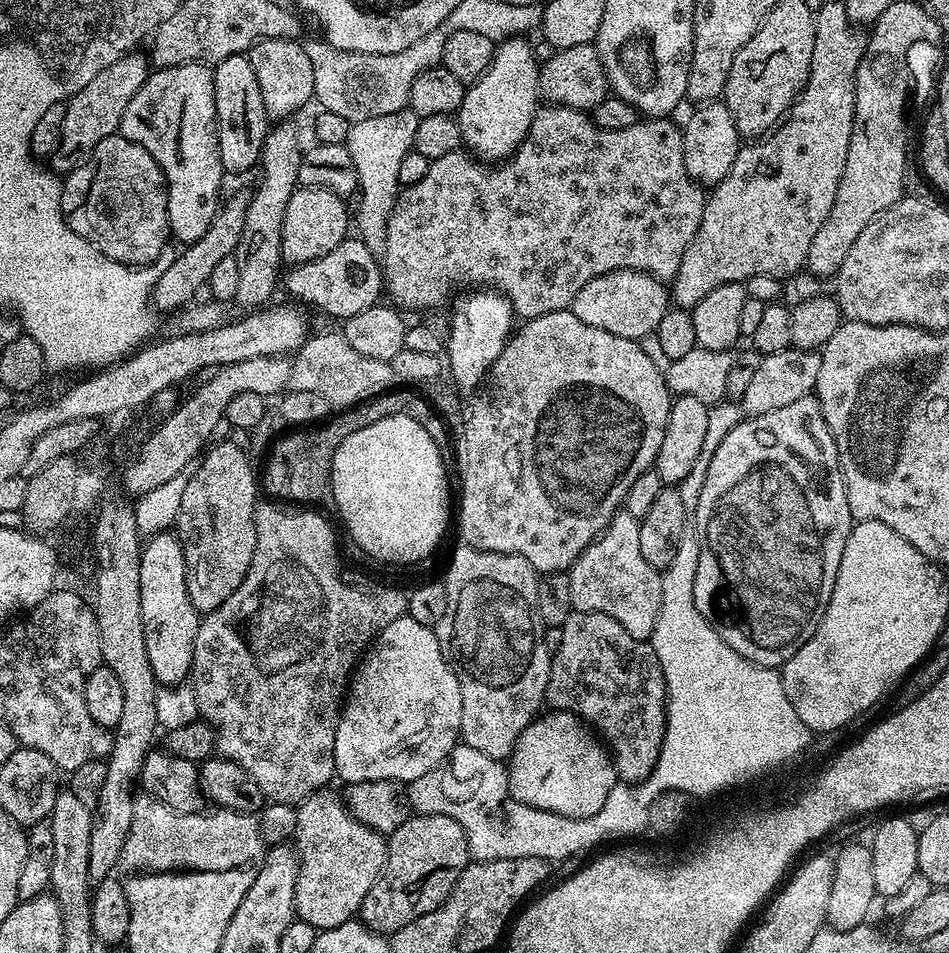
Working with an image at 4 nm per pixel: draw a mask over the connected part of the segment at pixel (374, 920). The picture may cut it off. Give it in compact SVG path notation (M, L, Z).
M419 814L409 815L398 830L394 830L387 837L388 856L384 859L384 869L380 877L370 886L370 894L362 898L362 906L358 913L359 919L367 928L381 934L391 934L402 930L402 926L410 926L414 918L422 918L430 910L434 910L454 890L458 878L468 869L470 853L466 840L466 830L446 814Z

